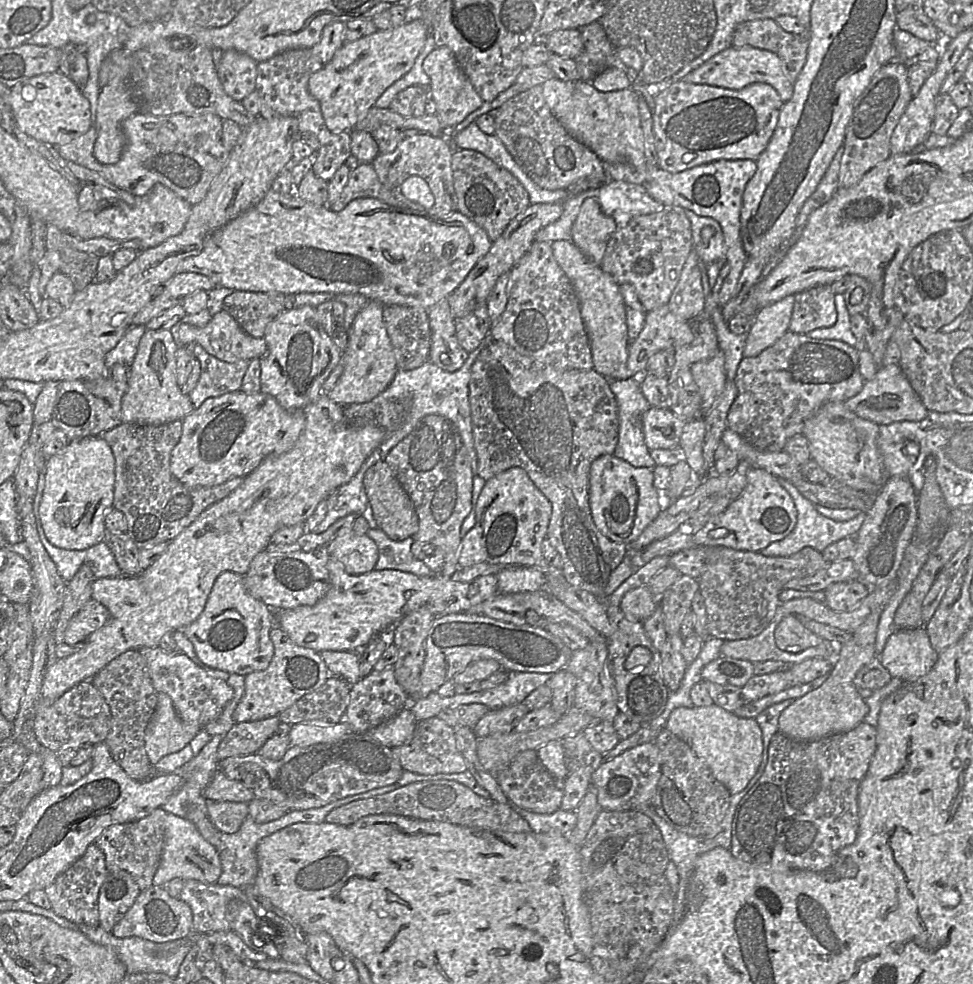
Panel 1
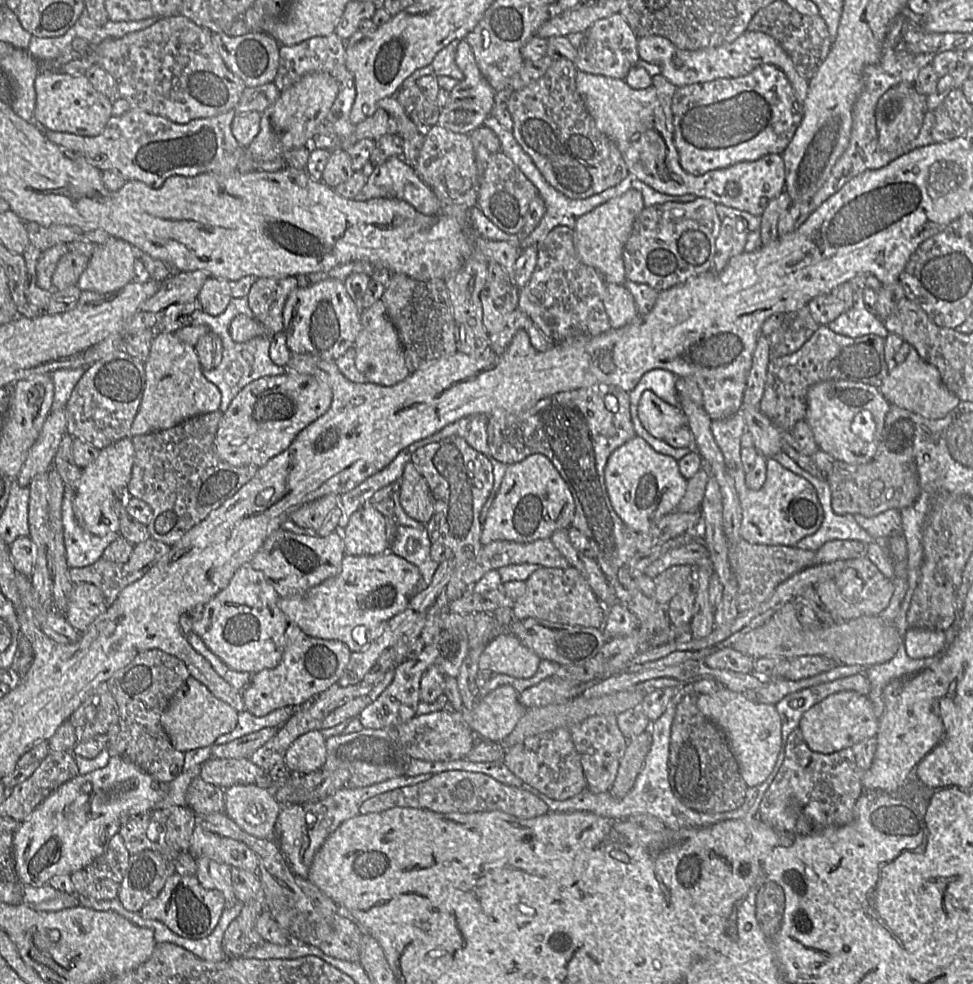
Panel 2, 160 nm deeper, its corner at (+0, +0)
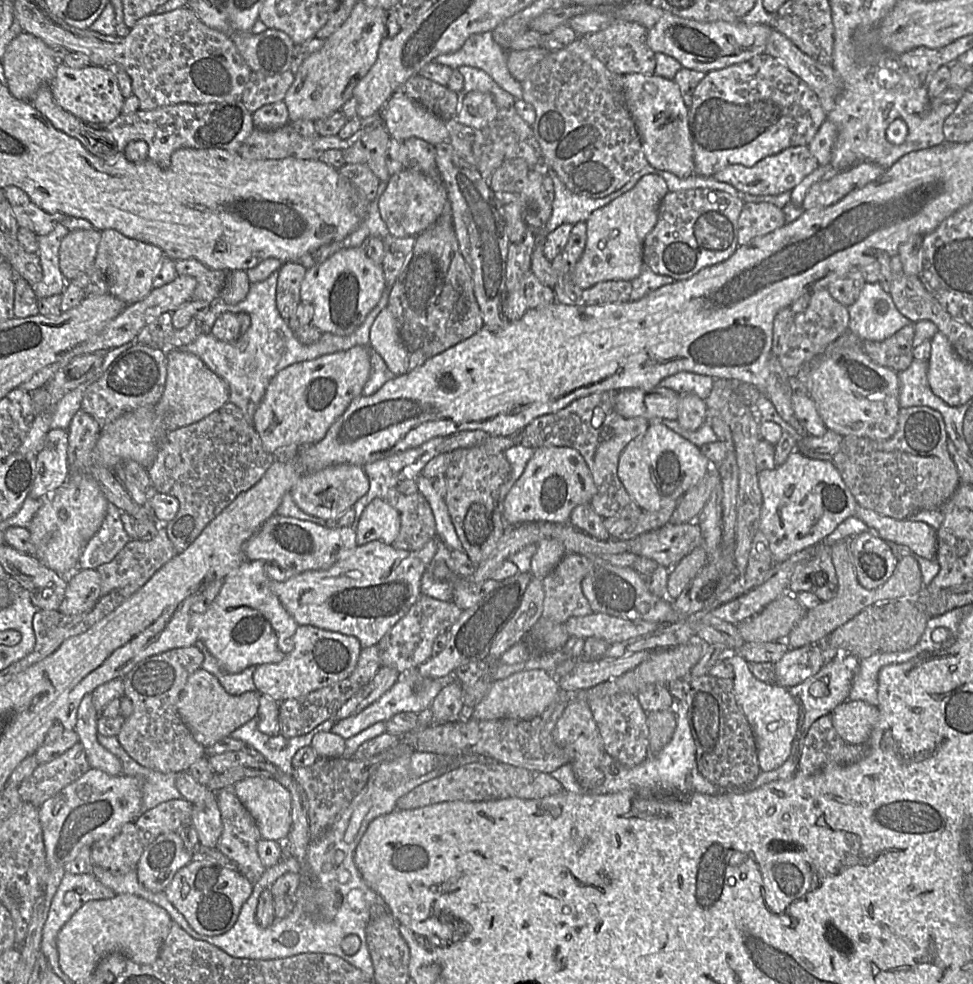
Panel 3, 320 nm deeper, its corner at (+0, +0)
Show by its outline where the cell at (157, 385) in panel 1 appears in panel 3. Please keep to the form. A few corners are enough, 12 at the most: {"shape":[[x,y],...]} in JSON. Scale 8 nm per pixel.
{"shape":[[167,349],[155,405],[168,432],[229,400],[227,383],[199,357]]}

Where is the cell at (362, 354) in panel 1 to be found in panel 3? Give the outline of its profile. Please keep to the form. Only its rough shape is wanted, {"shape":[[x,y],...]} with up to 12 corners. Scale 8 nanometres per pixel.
{"shape":[[387,306],[370,328],[370,347],[396,376],[409,352]]}

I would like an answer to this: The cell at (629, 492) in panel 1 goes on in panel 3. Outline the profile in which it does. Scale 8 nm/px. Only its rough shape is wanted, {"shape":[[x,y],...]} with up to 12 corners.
{"shape":[[663,423],[630,441],[617,472],[642,510],[695,487],[711,464]]}

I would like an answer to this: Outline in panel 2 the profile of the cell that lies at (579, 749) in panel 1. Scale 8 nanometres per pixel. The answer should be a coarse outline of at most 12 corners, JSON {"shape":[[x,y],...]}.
{"shape":[[617,716],[569,730],[586,789],[608,791],[628,740]]}

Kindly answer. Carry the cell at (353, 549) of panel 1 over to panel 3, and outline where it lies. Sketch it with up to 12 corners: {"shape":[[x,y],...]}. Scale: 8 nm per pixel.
{"shape":[[385,498],[363,510],[356,546],[371,541],[392,544],[400,514]]}

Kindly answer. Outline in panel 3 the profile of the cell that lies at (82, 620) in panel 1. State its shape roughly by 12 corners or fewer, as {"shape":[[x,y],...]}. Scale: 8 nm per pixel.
{"shape":[[96,569],[77,570],[67,579],[59,611],[79,615],[99,598]]}

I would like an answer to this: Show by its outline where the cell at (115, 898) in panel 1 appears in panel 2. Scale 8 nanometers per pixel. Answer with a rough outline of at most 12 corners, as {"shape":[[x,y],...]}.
{"shape":[[131,855],[116,898],[140,911],[173,874],[174,860]]}

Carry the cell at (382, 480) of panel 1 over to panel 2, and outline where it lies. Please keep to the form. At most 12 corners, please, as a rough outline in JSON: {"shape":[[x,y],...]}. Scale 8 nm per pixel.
{"shape":[[411,462],[399,484],[400,506],[426,525],[434,501],[426,480]]}

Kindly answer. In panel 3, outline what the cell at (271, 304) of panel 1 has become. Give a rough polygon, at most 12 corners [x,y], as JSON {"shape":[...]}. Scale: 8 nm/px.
{"shape":[[299,261],[278,269],[276,306],[296,335],[296,313],[307,269]]}

